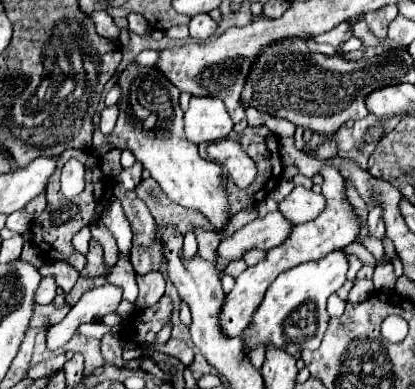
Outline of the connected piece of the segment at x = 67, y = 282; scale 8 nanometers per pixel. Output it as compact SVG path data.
M64 262L45 263L40 268L42 277L53 275L58 287L68 293L80 277L80 273Z

